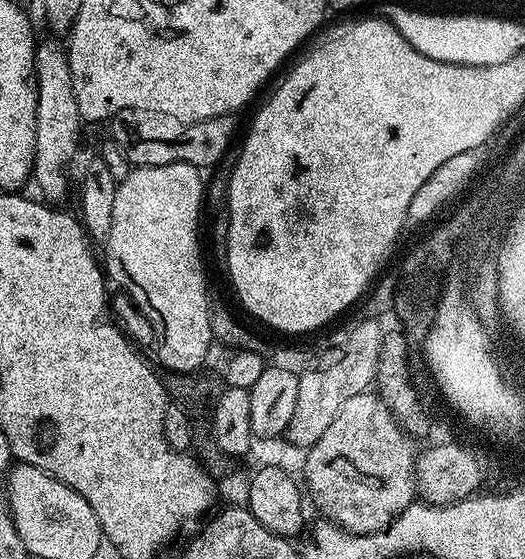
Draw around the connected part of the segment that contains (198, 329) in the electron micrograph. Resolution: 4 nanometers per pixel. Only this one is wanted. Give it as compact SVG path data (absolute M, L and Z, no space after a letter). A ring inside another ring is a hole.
M170 163L169 165L157 165L156 167L137 167L131 170L129 177L121 181L115 188L113 197L113 225L111 231L105 236L107 251L111 256L107 263L119 274L121 282L127 286L127 291L131 294L131 299L143 310L145 318L151 322L151 327L155 330L155 355L159 358L159 363L167 371L198 371L204 366L207 359L207 350L213 347L212 335L210 333L209 313L207 312L207 301L209 291L207 291L207 279L203 276L203 259L199 256L199 210L203 207L203 179L200 168L188 163Z

